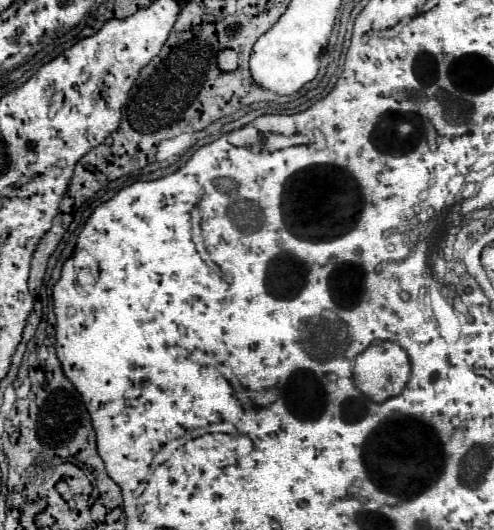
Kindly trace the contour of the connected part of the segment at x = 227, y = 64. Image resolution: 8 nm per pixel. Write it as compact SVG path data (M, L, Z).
M230 50L220 52L220 54L218 54L218 66L220 66L222 70L226 70L226 72L238 68L238 56L236 56L236 52L230 52Z

